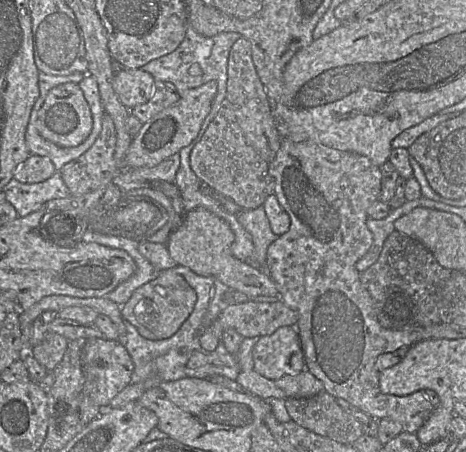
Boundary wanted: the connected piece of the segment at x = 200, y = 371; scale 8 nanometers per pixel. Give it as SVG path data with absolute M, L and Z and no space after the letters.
M184 266L174 267L174 272L181 275L195 290L197 295L195 307L180 329L171 337L162 340L142 337L134 326L123 319L126 333L125 336L120 336L118 341L126 348L134 363L130 384L143 383L147 391L162 381L184 378L209 379L213 376L223 376L236 381L241 370L253 370L252 349L258 337L244 338L235 354L230 354L226 350L223 341L220 341L216 350L211 352L204 350L200 345L200 337L228 306L223 296L230 288L213 276L200 276Z

